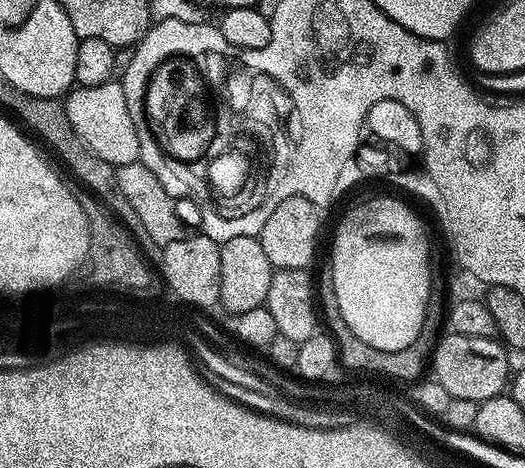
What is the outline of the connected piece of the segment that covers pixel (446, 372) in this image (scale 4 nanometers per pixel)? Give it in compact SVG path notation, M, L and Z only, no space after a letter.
M443 334L436 343L430 367L433 369L434 379L438 380L452 398L482 402L500 395L508 387L507 355L508 349L495 338L465 338Z

